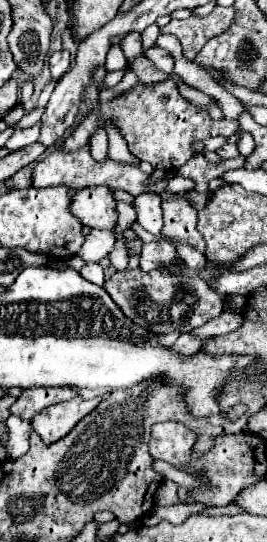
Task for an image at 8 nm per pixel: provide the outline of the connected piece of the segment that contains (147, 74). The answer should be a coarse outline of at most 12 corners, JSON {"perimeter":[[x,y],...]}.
{"perimeter":[[146,56],[130,62],[142,84],[166,82],[168,74],[156,70]]}

